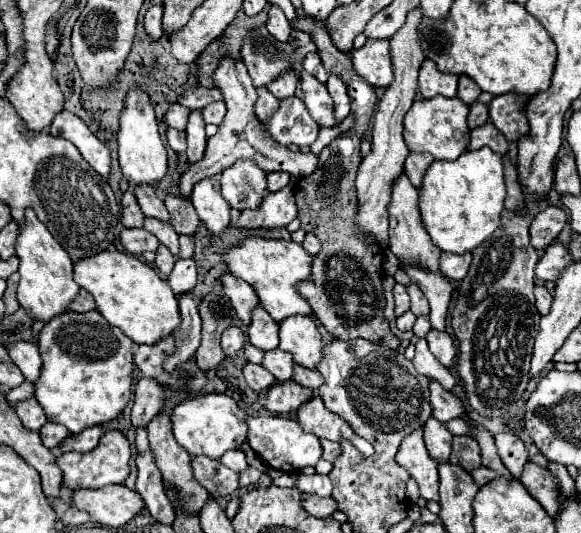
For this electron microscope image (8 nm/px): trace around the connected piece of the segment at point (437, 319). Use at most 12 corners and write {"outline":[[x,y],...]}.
{"outline":[[405,267],[429,299],[433,329],[445,331],[453,295],[445,277]]}

